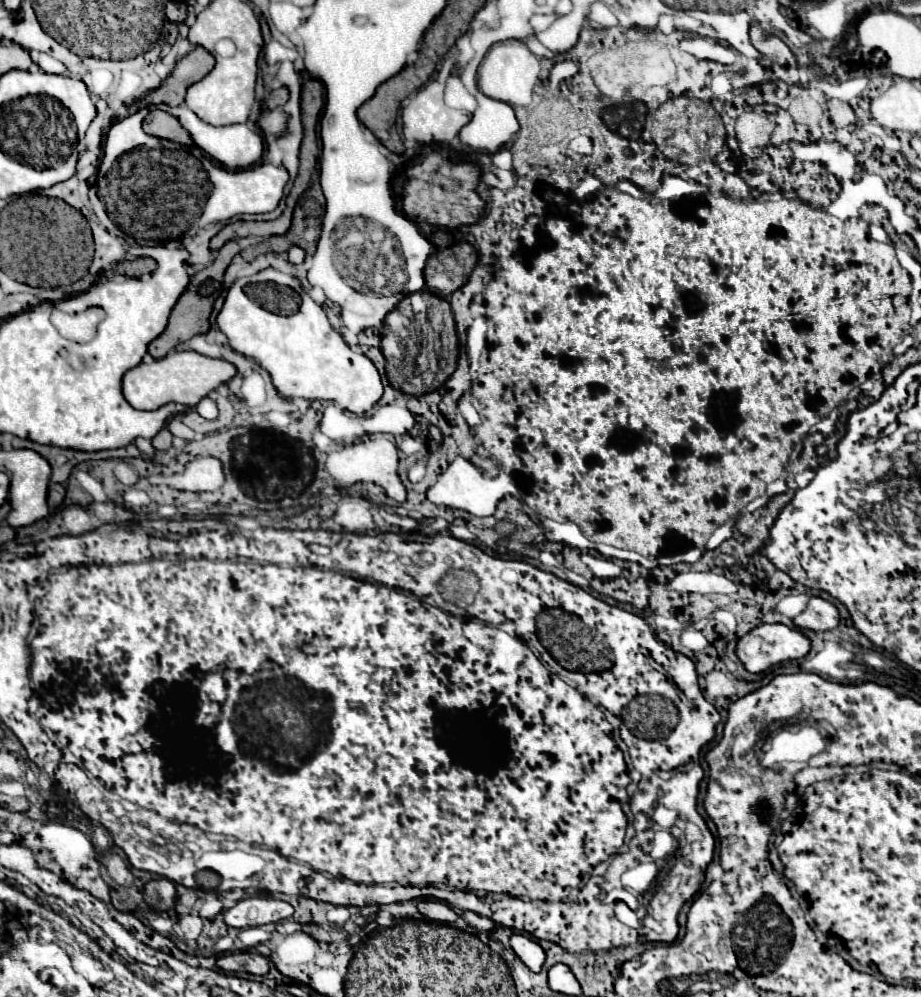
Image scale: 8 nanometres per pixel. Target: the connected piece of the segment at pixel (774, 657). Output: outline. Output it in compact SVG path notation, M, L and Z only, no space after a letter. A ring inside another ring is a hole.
M760 624L738 640L736 656L752 674L760 674L774 664L804 658L810 640L796 628L784 624Z

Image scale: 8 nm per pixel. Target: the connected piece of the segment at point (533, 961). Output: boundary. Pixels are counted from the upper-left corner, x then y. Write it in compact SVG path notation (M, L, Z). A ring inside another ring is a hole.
M512 934L510 936L510 944L516 952L516 956L532 970L532 972L540 972L546 960L546 952L544 948L530 936L526 934Z

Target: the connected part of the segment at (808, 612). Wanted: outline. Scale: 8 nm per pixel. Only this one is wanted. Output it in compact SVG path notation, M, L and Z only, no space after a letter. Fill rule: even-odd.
M810 598L808 608L794 618L794 624L802 630L814 630L814 632L828 632L838 628L840 614L834 604L822 600L822 598Z

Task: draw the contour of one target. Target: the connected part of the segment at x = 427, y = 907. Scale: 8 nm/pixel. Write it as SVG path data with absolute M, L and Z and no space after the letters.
M422 900L418 904L418 910L432 922L440 922L440 924L454 924L458 914L444 902L438 900Z

